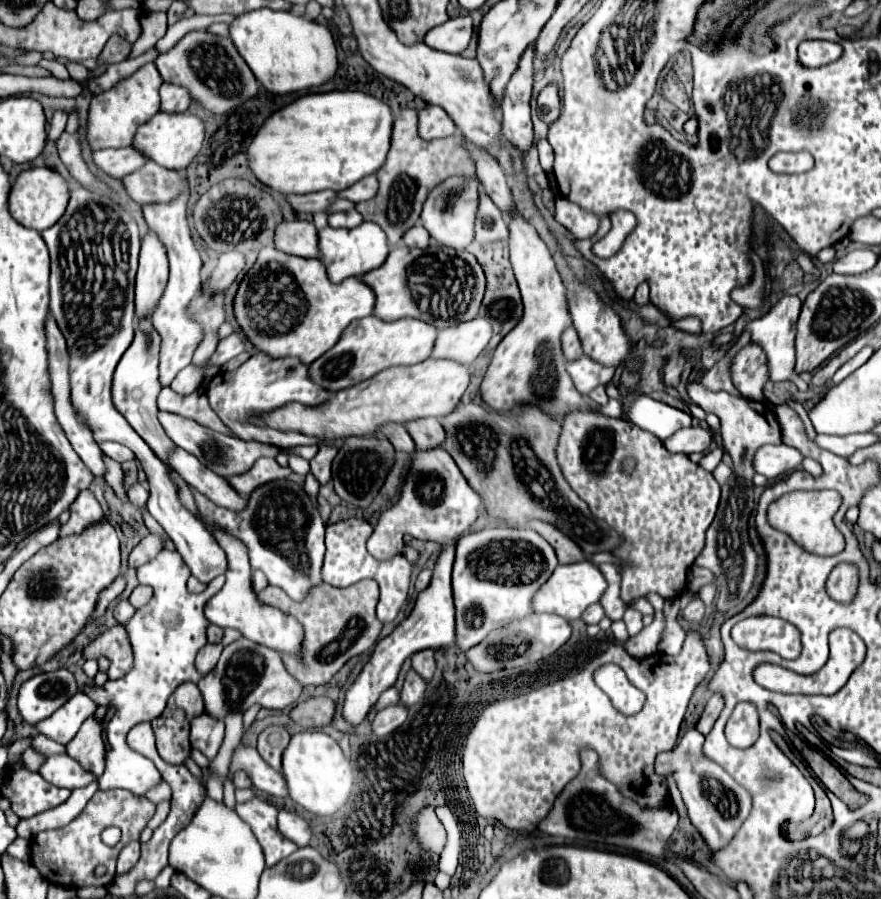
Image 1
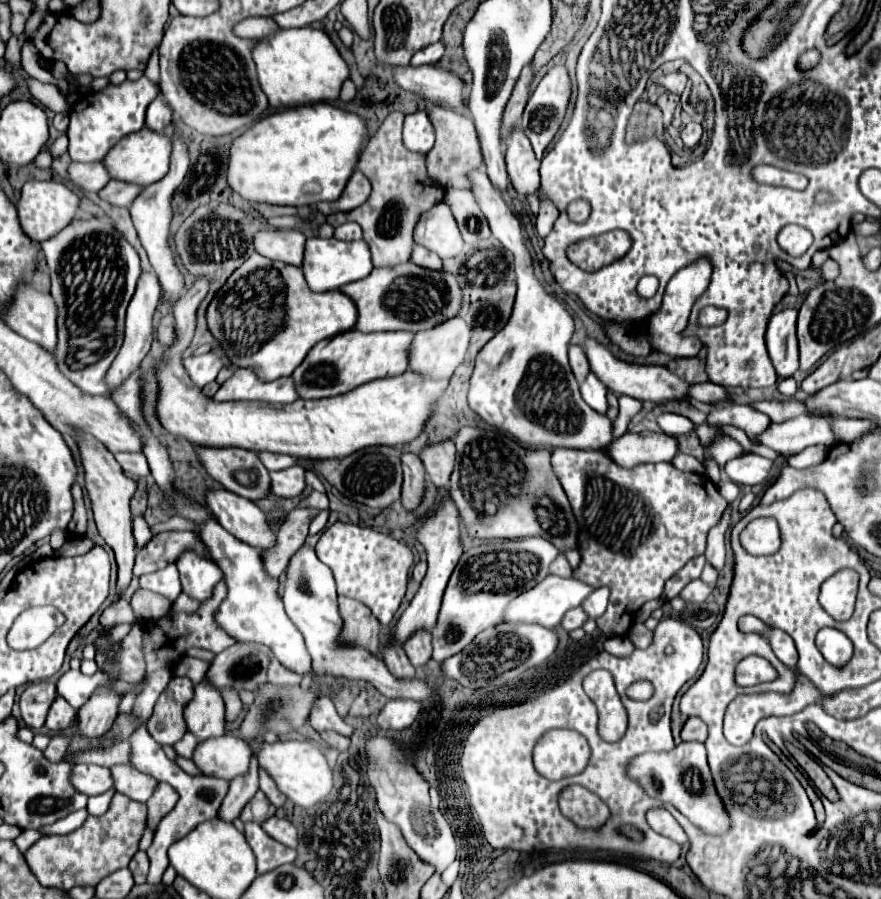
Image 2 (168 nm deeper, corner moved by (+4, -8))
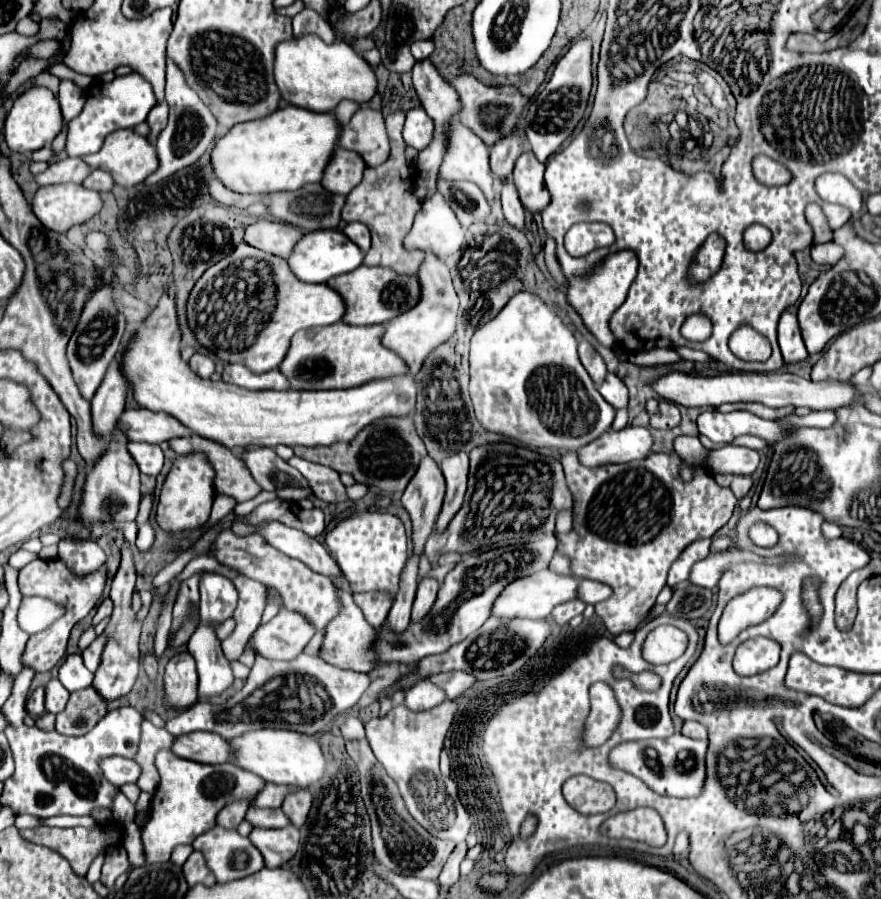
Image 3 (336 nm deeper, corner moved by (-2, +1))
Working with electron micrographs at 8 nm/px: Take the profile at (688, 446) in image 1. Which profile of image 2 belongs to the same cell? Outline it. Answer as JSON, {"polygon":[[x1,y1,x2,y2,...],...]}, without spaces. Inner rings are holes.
{"polygon":[[627,431,623,437,613,439,613,443,605,447,605,451,609,451,609,457,617,465,633,469,643,463,671,461,677,455,677,441,665,433]]}

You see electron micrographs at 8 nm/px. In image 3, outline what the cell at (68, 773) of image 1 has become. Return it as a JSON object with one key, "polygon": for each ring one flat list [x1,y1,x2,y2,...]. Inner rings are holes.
{"polygon":[[109,756,99,760,99,768,101,768,101,774,117,788,129,782,137,782,141,774,139,766,133,760,121,758,121,756]]}

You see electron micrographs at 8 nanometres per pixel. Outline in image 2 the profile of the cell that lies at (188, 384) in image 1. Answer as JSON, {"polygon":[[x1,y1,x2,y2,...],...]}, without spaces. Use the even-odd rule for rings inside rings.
{"polygon":[[205,353,205,355,199,355,199,357,191,355,191,357,183,359,183,365,185,365,189,377,193,379,193,383,197,387,205,387,207,383,215,381,219,369,223,367,221,359,215,353]]}

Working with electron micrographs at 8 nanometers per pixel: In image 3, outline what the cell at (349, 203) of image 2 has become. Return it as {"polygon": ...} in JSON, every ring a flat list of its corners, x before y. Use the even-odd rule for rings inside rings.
{"polygon":[[337,148,335,162,327,166,327,174,321,184,331,194,347,196,363,180,363,170,365,170,365,160,357,152]]}

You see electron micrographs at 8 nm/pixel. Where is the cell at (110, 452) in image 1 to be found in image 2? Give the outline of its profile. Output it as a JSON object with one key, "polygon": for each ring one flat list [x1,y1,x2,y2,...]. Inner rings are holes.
{"polygon":[[117,453,115,459,127,475,135,475,135,477,147,477,149,475,147,459,143,453]]}

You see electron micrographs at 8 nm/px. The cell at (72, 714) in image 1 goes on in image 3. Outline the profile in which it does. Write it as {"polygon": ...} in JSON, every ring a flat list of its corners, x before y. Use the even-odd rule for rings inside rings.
{"polygon":[[51,680,47,686,47,698,45,698,45,708,51,714,59,714,65,710,67,700,69,700,69,692,63,688,63,684,59,680]]}

